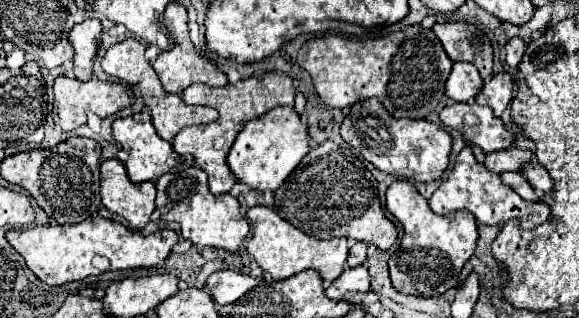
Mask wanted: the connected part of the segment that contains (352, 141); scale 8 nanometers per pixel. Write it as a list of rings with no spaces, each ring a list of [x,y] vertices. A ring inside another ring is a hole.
[[[376,98],[360,100],[348,108],[340,126],[340,136],[378,170],[412,182],[432,182],[442,178],[452,150],[452,136],[442,126],[428,120],[394,118]]]

